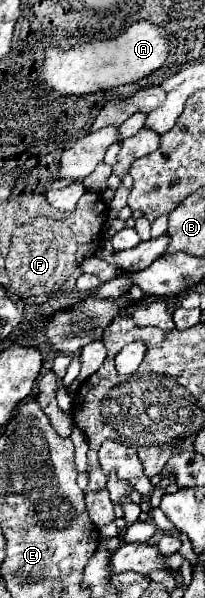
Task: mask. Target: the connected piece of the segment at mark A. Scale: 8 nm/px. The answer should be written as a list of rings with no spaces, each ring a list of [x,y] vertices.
[[[149,20],[135,22],[127,28],[125,34],[119,34],[111,40],[95,40],[83,46],[73,46],[69,50],[49,48],[45,52],[39,78],[43,84],[53,88],[57,94],[67,96],[89,96],[101,90],[111,90],[123,84],[133,84],[155,70],[159,70],[169,54],[171,40],[169,34]]]

